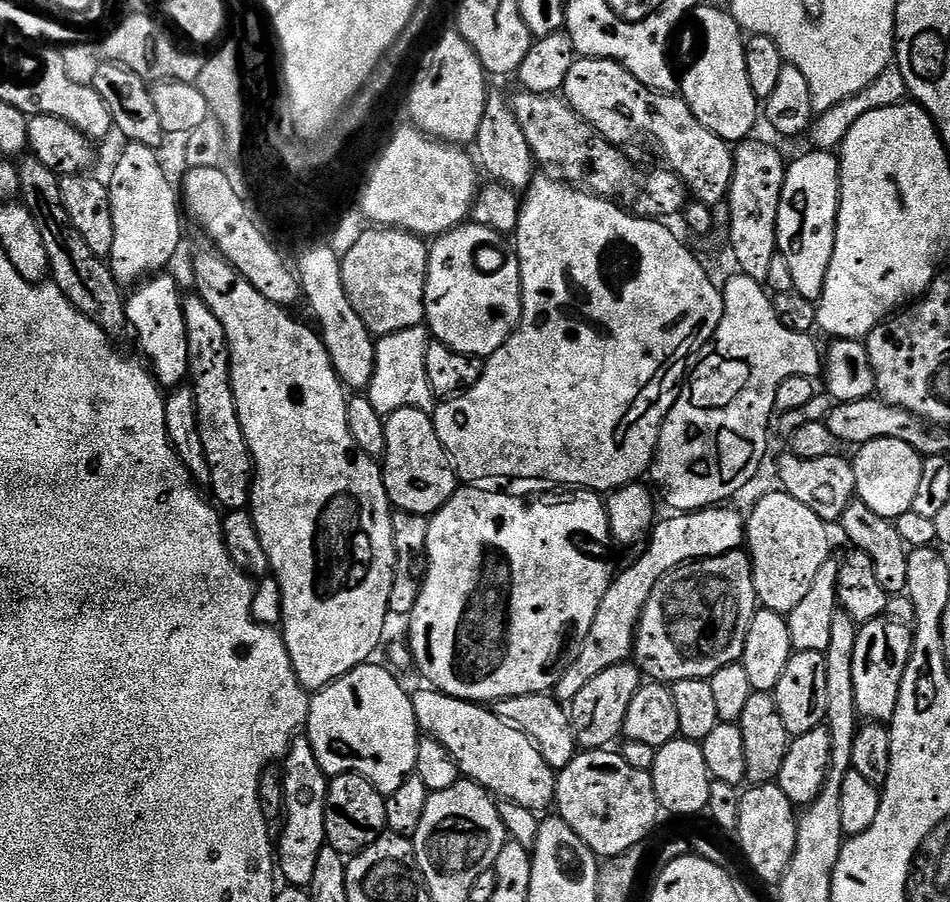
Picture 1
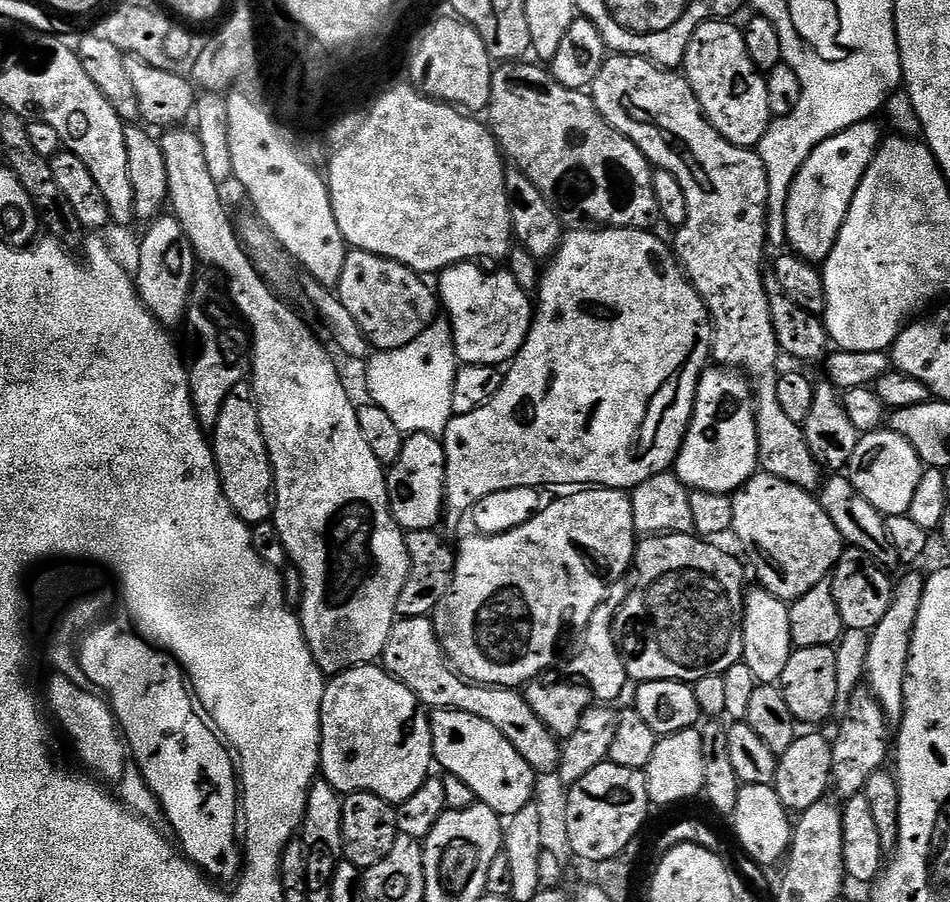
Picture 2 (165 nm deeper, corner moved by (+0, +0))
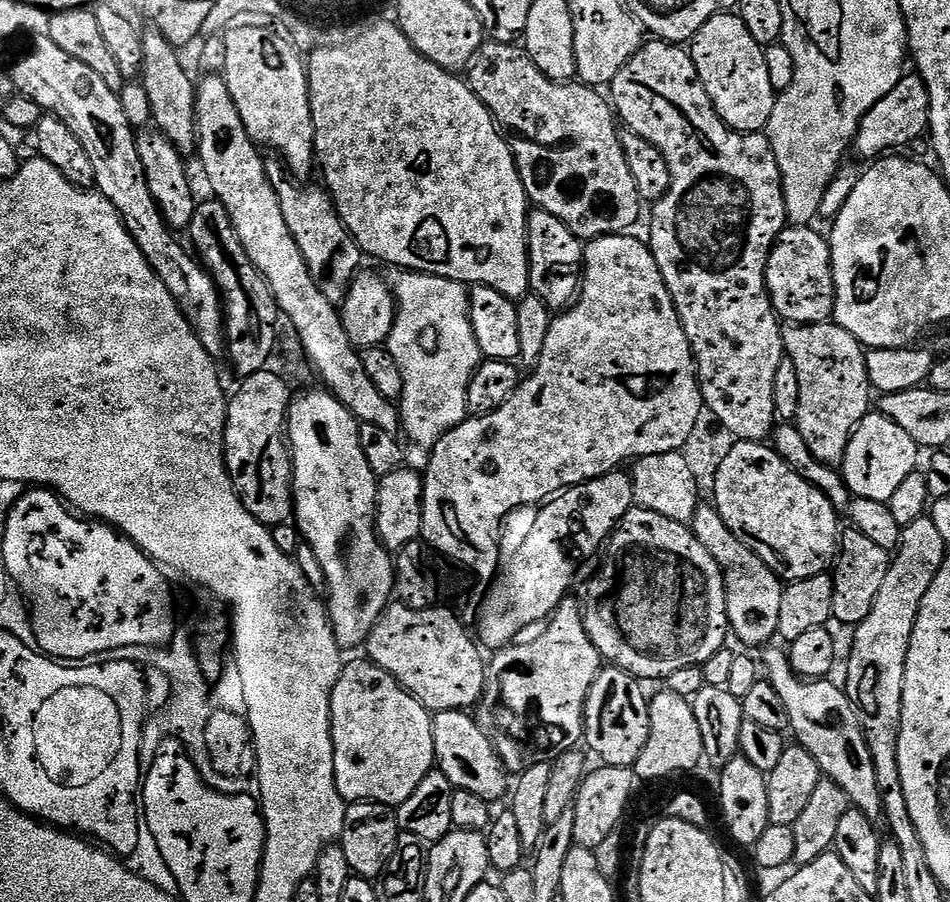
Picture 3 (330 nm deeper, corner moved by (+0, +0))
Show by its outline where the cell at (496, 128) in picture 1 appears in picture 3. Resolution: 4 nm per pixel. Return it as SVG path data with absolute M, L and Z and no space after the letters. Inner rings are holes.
M533 207L528 214L528 273L531 295L542 298L553 310L564 310L579 297L586 244L569 230L566 222L546 210Z

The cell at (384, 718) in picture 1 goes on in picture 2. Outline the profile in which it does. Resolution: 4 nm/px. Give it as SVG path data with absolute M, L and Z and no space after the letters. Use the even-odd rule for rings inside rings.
M375 663L360 664L356 668L347 668L345 672L333 675L327 681L324 697L322 698L322 710L320 711L320 772L323 779L328 781L331 788L336 789L341 794L350 792L373 792L378 798L382 798L387 804L399 806L422 786L422 782L430 779L431 768L434 768L434 757L432 754L432 726L430 716L427 711L422 710L420 700L402 682L398 682L394 677L385 672L383 667Z

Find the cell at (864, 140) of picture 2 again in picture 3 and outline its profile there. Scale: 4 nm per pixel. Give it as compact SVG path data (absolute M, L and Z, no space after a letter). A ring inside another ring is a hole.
M905 74L874 107L862 118L860 129L854 141L854 152L857 152L864 162L872 162L893 150L903 149L914 139L923 137L929 131L930 94L926 82L918 74Z

